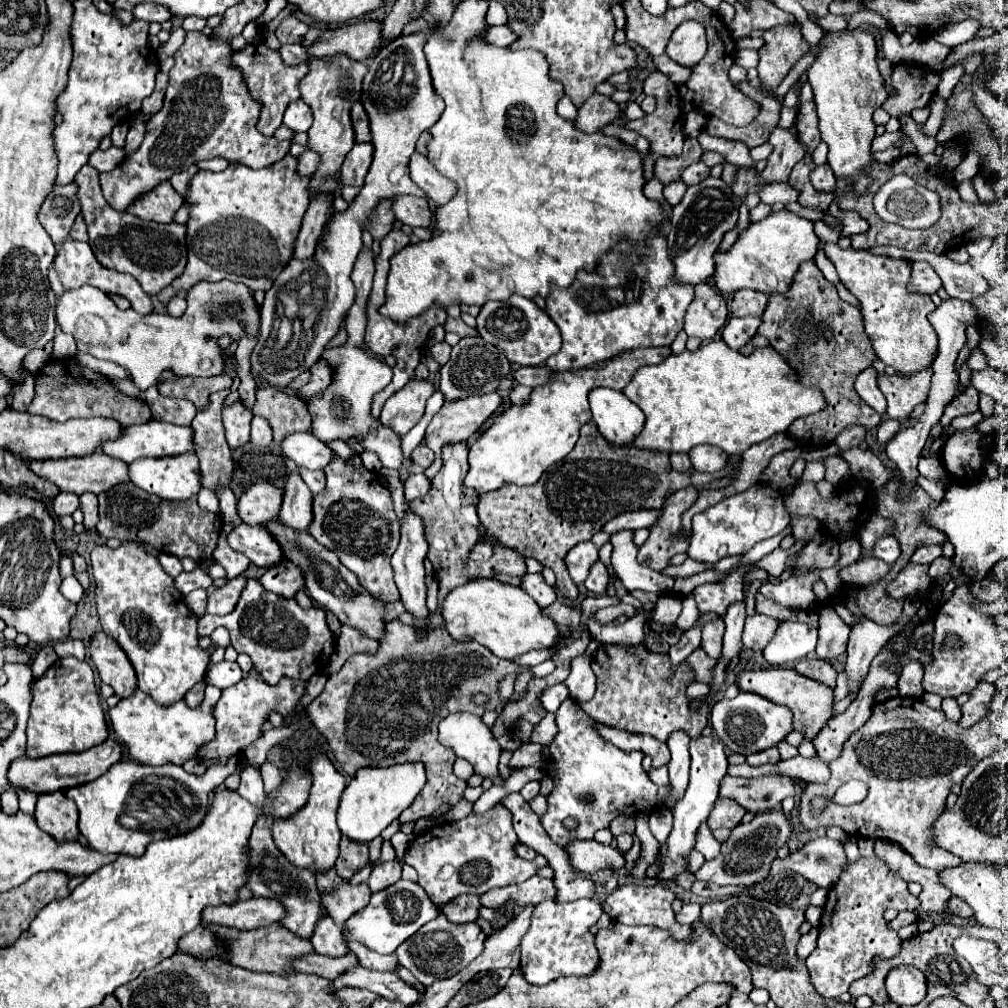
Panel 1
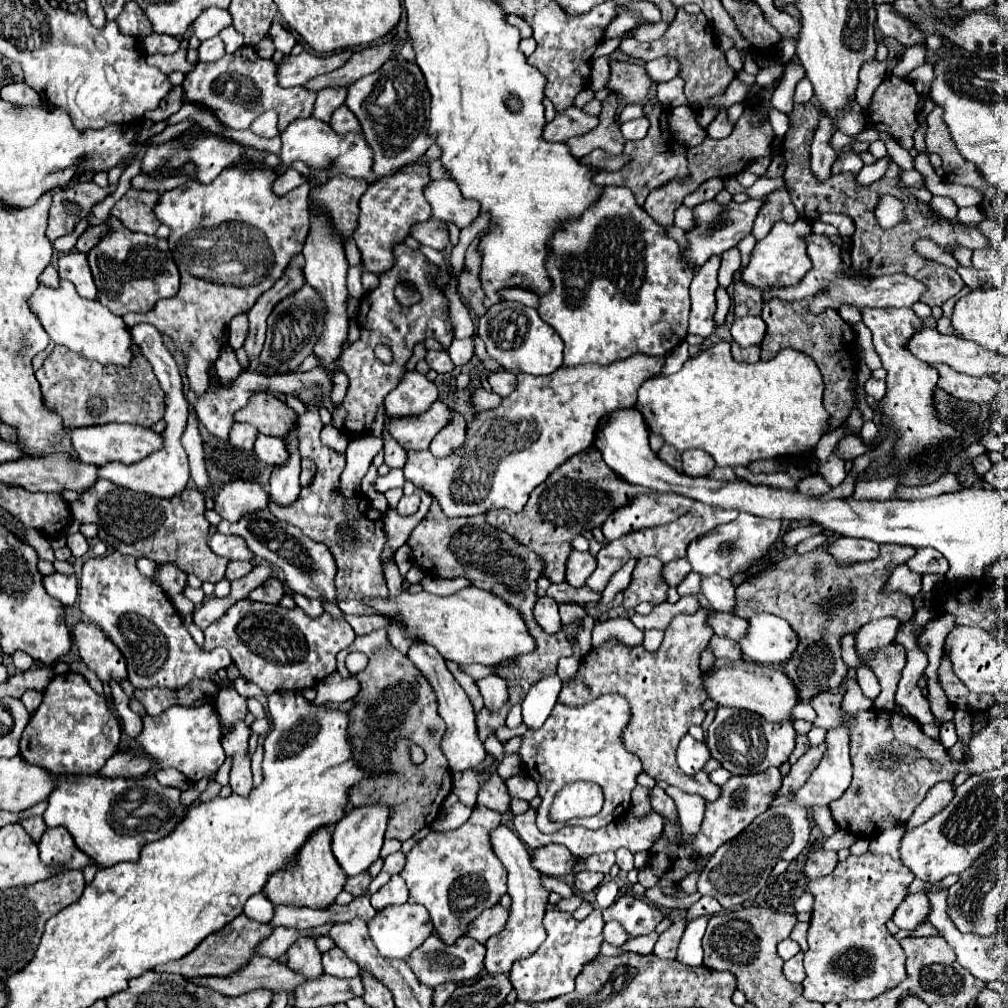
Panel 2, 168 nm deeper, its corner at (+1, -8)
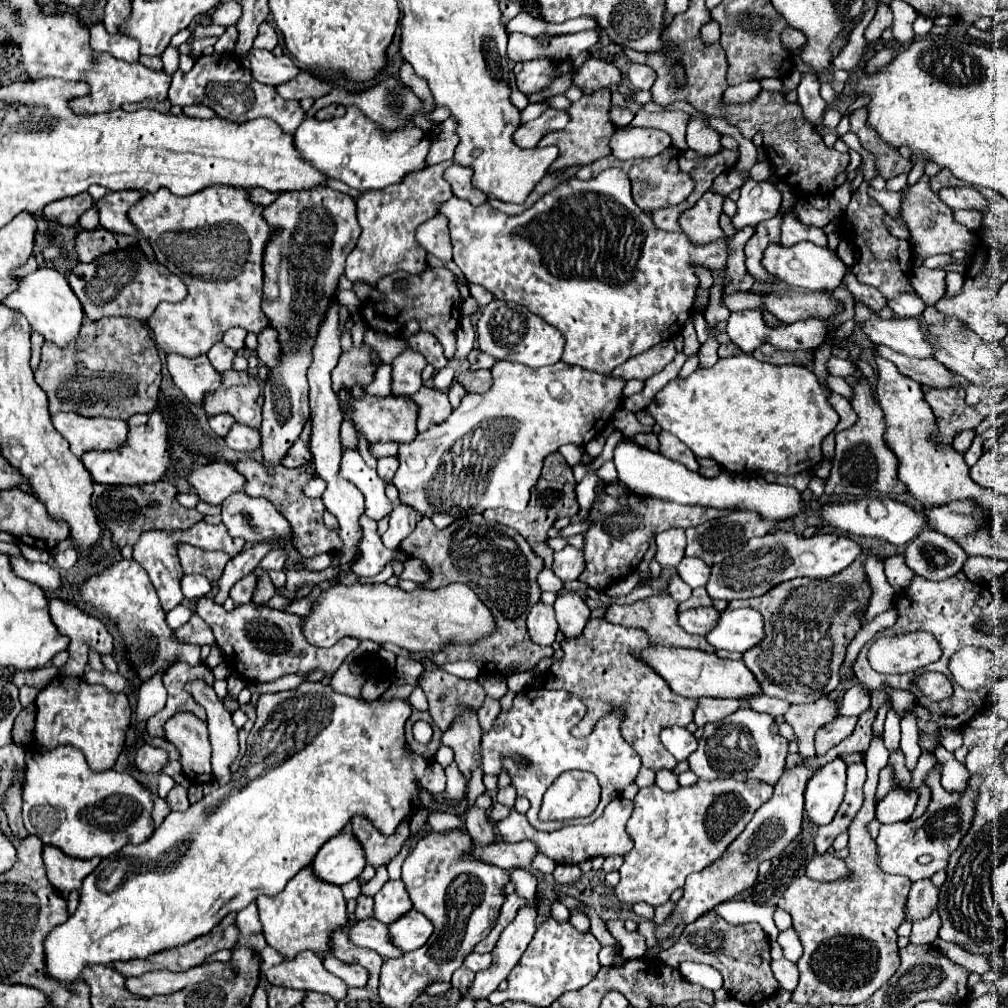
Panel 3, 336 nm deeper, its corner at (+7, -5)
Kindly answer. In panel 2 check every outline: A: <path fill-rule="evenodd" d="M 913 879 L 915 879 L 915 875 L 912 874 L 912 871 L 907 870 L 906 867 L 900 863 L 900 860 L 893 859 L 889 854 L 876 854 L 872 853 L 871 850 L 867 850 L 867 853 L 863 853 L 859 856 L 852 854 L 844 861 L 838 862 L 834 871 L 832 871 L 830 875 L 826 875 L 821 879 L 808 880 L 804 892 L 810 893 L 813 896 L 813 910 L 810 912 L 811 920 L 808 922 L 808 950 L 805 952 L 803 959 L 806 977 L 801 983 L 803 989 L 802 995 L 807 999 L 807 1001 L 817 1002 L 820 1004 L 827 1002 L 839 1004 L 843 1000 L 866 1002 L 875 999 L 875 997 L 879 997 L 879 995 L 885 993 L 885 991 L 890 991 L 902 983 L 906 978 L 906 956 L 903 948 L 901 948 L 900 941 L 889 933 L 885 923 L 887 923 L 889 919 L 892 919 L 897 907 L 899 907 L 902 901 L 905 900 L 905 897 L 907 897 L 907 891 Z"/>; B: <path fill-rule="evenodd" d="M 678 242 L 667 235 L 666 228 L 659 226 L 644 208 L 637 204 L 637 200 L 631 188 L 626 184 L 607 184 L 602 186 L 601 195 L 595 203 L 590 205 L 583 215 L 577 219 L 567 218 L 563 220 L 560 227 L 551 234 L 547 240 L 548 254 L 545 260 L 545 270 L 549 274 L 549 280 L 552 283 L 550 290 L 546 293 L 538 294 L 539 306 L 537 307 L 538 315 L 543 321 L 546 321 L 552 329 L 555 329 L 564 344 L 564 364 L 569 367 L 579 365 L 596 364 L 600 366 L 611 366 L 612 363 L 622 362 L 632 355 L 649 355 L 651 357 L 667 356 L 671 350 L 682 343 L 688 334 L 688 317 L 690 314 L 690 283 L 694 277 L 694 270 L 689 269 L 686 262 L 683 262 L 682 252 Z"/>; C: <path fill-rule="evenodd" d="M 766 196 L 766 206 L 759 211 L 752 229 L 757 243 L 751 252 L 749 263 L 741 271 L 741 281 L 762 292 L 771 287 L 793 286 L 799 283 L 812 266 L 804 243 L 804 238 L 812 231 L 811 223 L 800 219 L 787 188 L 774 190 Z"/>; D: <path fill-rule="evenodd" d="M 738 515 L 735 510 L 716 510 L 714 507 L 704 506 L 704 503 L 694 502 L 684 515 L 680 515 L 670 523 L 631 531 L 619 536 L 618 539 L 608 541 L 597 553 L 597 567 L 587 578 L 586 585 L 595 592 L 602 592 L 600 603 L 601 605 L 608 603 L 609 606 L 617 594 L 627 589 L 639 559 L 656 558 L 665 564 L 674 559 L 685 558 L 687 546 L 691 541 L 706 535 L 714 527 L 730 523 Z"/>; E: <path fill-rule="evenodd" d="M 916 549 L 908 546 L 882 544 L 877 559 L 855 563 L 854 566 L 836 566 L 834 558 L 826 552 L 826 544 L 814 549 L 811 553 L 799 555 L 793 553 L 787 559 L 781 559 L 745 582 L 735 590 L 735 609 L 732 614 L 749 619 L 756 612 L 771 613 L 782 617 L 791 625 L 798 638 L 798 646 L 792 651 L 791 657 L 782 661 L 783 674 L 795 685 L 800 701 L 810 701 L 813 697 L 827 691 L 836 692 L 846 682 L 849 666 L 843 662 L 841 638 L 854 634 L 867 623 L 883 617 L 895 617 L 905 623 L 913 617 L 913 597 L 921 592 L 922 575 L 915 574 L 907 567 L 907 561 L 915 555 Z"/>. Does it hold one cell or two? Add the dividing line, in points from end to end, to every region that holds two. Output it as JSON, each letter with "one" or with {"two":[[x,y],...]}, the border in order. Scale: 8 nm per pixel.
{"A":"one","B":"one","C":{"two":[[799,218],[790,223],[779,220],[757,242]]},"D":{"two":[[636,561],[630,559],[625,563],[608,580],[602,592]]},"E":{"two":[[905,564],[899,564],[890,573],[883,588],[886,591],[901,591],[912,597]]}}

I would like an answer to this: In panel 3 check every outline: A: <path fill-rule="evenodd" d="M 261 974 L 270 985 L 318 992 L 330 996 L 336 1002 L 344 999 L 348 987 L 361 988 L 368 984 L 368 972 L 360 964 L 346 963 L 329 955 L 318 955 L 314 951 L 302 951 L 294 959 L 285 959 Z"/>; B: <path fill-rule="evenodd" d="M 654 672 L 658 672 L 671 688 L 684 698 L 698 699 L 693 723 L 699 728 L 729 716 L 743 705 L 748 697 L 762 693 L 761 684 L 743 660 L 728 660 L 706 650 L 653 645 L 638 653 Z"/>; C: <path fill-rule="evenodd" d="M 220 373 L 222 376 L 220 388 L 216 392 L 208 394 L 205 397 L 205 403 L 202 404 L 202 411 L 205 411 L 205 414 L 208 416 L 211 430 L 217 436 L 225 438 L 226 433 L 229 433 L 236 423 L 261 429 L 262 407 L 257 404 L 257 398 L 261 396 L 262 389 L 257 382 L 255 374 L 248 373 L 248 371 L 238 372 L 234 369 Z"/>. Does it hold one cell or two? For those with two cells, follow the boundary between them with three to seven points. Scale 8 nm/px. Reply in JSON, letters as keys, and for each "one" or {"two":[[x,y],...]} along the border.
{"A":{"two":[[323,955],[321,957],[322,965],[347,987]]},"B":{"two":[[697,698],[701,696],[726,697],[742,702]]},"C":{"two":[[208,417],[217,413],[226,413],[236,422]]}}

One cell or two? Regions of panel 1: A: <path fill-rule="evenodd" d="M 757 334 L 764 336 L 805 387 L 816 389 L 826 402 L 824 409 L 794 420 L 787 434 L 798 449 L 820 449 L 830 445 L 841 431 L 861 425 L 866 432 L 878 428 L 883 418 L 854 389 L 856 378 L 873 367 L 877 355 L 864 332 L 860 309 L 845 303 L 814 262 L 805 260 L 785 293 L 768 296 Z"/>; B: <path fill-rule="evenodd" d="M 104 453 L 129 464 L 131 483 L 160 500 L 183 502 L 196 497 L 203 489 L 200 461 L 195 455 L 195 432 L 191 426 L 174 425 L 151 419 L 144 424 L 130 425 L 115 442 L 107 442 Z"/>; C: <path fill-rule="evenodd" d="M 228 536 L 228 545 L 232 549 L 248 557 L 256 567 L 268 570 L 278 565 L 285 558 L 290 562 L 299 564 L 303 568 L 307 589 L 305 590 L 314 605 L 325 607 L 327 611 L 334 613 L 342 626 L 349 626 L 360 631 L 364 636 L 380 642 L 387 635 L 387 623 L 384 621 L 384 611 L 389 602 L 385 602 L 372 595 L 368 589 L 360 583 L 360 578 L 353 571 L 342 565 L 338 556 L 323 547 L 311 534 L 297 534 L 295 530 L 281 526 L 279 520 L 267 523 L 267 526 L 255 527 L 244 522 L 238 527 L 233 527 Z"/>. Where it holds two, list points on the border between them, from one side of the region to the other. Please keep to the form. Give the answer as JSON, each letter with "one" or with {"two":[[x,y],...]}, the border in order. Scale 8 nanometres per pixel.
{"A":"one","B":{"two":[[194,454],[182,453],[174,456],[142,457],[129,464]]},"C":{"two":[[265,526],[280,543],[284,558]]}}

